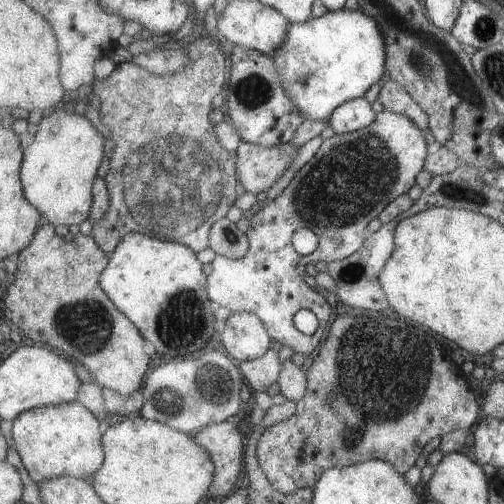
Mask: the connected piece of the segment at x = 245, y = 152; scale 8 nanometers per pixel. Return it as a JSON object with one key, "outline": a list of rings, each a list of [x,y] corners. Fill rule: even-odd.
{"outline":[[[246,140],[237,151],[240,188],[255,195],[271,190],[300,154],[300,148],[293,143],[264,147]]]}

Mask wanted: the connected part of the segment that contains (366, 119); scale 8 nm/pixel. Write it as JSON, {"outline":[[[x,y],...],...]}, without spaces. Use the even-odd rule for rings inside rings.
{"outline":[[[363,97],[348,100],[333,111],[330,126],[336,133],[350,133],[373,124],[376,119],[371,102]]]}

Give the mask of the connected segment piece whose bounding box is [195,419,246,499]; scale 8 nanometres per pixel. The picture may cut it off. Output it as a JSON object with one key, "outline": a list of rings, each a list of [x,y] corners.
{"outline":[[[233,419],[206,426],[195,433],[196,441],[205,447],[216,462],[216,477],[209,497],[224,498],[235,492],[235,484],[241,478],[245,440]]]}

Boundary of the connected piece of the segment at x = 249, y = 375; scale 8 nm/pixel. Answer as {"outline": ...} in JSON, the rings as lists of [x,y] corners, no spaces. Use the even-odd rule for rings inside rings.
{"outline":[[[273,343],[263,356],[240,363],[246,384],[252,392],[267,392],[280,379],[283,370],[281,348],[281,344]]]}

